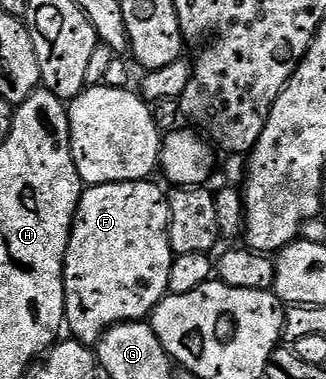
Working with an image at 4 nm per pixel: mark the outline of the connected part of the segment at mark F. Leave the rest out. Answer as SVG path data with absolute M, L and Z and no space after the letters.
M155 182L93 184L79 200L63 263L63 285L65 328L81 344L98 345L117 324L146 321L168 295L173 259L167 233L169 196L151 183Z

